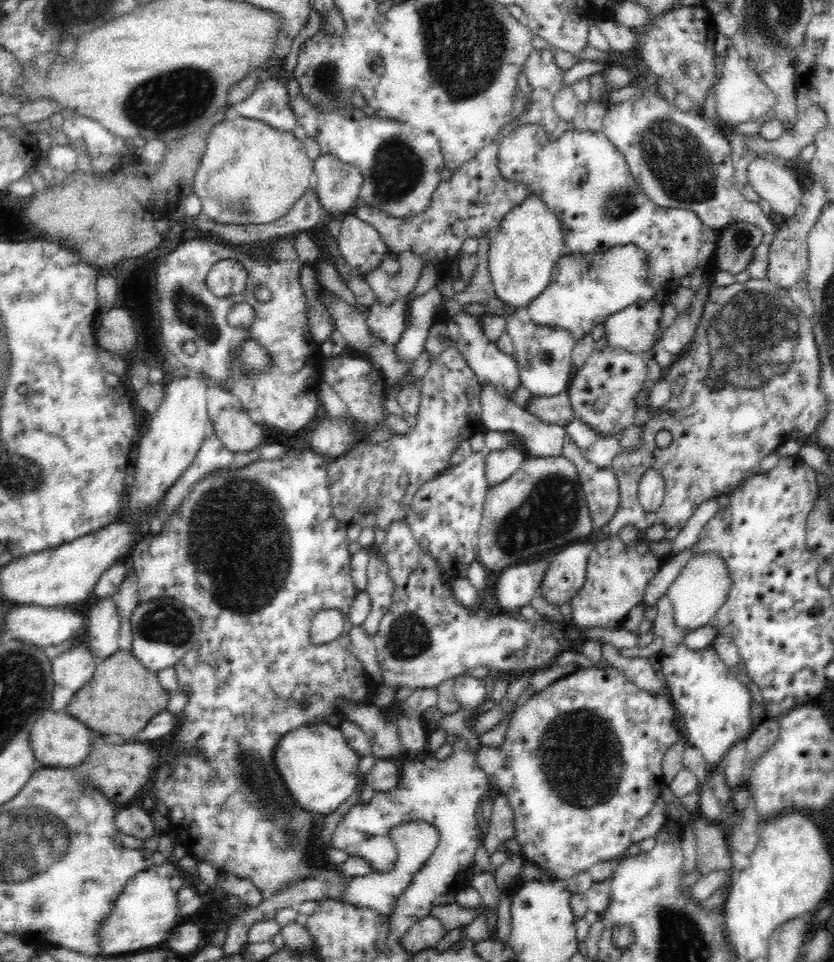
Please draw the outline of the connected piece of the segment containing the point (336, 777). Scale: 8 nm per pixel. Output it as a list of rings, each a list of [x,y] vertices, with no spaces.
[[[312,723],[284,734],[274,750],[275,768],[284,779],[290,798],[310,812],[330,814],[346,802],[359,782],[361,756],[348,744],[339,727]]]

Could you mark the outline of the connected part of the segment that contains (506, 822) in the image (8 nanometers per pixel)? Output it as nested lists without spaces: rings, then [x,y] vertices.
[[[501,793],[493,800],[493,805],[489,808],[491,816],[489,818],[489,827],[485,836],[486,852],[491,855],[496,852],[498,844],[504,840],[515,838],[514,815],[512,807],[508,802],[508,797]]]

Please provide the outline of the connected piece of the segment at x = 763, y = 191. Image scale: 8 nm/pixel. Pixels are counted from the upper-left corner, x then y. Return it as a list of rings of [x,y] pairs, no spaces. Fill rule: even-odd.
[[[759,156],[748,164],[746,173],[754,190],[761,199],[769,202],[773,212],[784,217],[796,212],[804,194],[804,185],[800,184],[791,168],[781,167],[766,156]]]

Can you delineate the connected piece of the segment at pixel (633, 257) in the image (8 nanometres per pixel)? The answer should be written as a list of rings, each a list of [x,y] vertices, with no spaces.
[[[623,244],[611,246],[605,251],[596,251],[588,270],[588,254],[564,253],[552,268],[548,289],[545,289],[527,306],[530,319],[536,324],[548,325],[570,331],[576,341],[591,333],[596,324],[603,323],[607,316],[624,310],[639,300],[655,298],[655,290],[647,281],[648,257],[638,246]]]

